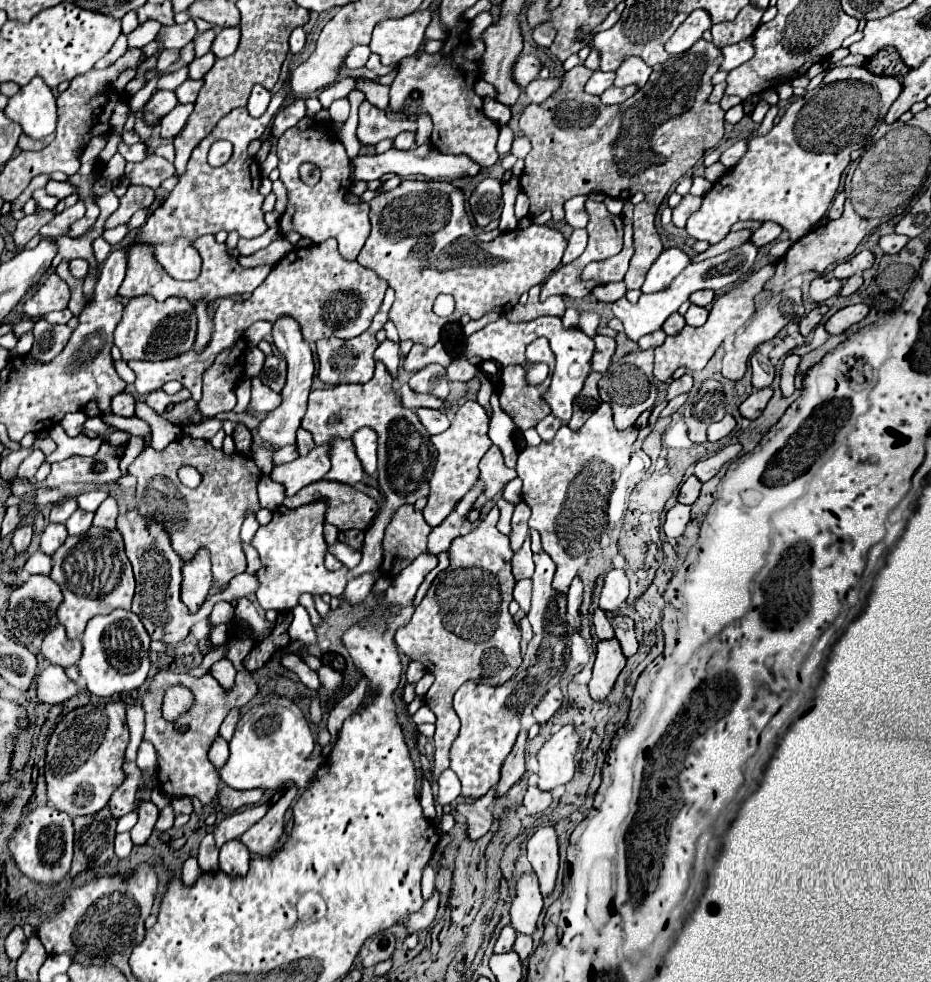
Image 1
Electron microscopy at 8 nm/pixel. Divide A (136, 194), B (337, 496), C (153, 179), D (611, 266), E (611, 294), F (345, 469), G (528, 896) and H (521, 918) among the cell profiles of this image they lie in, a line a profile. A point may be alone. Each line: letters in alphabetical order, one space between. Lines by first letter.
A
B
C
D
E
F
G H

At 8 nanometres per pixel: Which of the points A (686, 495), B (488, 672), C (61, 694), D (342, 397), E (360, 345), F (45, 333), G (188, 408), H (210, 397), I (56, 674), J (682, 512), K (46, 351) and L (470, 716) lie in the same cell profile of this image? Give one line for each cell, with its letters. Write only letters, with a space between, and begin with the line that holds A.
A
B
C I
D
E
F K
G
H
J
L

